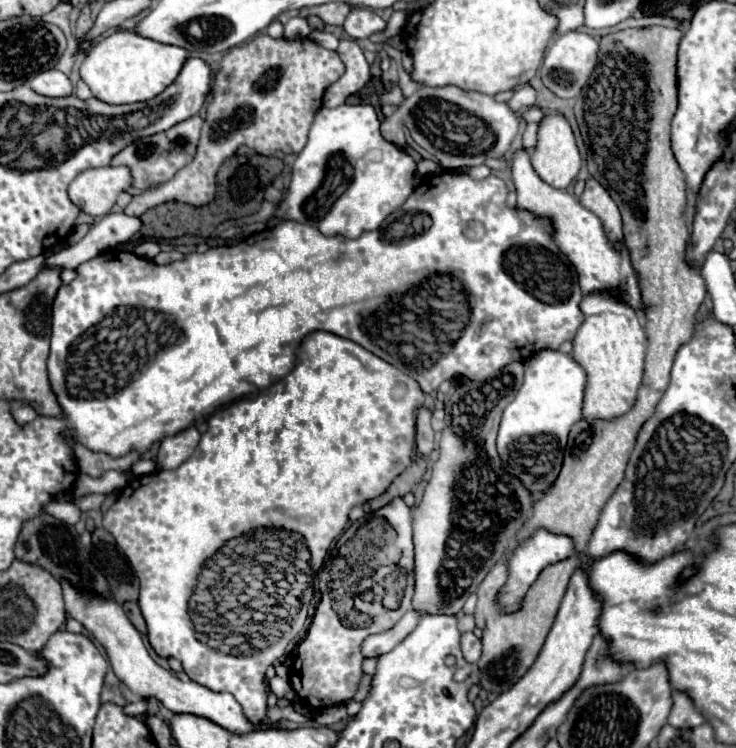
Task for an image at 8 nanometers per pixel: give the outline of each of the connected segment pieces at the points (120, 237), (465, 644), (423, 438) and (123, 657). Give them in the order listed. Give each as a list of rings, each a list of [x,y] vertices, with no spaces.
[[[108,214],[98,224],[92,224],[88,234],[58,252],[54,252],[46,266],[62,266],[62,268],[78,268],[82,262],[116,248],[118,244],[130,240],[142,228],[142,220],[134,216],[122,214]]]
[[[464,632],[462,634],[462,654],[464,654],[464,660],[476,664],[480,660],[480,652],[482,652],[480,638],[474,636],[474,632]]]
[[[422,406],[418,410],[418,422],[416,422],[416,448],[422,456],[428,456],[434,446],[434,430],[430,426],[430,418],[432,418],[432,410]]]
[[[62,584],[64,588],[64,602],[66,602],[66,612],[76,618],[108,652],[110,664],[114,668],[114,674],[140,698],[158,698],[170,712],[192,712],[196,716],[208,716],[210,720],[216,720],[222,728],[232,728],[232,732],[252,732],[256,726],[248,722],[242,714],[240,704],[232,694],[218,694],[208,690],[202,684],[196,684],[192,680],[182,682],[174,672],[162,668],[156,664],[142,640],[142,634],[132,626],[128,616],[124,614],[122,606],[116,604],[114,600],[104,600],[104,604],[84,604],[68,584]]]

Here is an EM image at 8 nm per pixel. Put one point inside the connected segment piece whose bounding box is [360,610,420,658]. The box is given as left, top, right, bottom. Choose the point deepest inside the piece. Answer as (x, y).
(379, 644)

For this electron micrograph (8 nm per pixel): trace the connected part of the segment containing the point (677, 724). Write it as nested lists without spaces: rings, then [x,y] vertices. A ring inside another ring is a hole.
[[[672,692],[672,710],[668,716],[668,724],[674,728],[694,728],[704,722],[704,716],[696,712],[692,700],[684,696],[684,692]]]

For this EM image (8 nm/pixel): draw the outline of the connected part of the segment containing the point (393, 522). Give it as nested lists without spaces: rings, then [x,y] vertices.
[[[394,498],[390,504],[382,506],[374,512],[376,516],[382,516],[390,522],[390,526],[398,534],[398,546],[402,550],[400,560],[396,562],[396,568],[402,568],[406,574],[412,572],[412,560],[414,560],[414,544],[412,544],[412,512],[404,504],[402,498]]]

